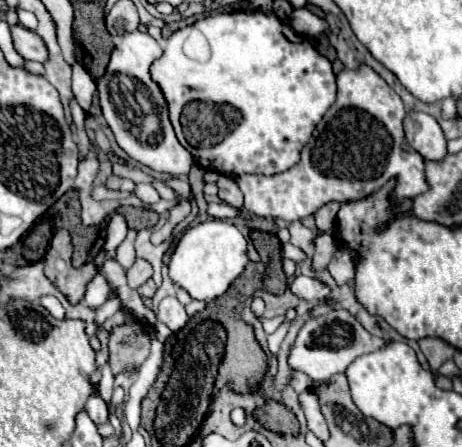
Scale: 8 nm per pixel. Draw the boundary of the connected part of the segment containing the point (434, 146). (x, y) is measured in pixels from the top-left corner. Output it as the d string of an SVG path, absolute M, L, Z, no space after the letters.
M420 111L406 113L404 133L408 145L418 151L424 159L440 161L446 157L446 139L434 117Z

